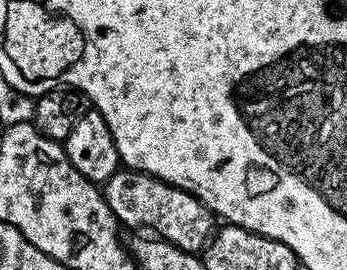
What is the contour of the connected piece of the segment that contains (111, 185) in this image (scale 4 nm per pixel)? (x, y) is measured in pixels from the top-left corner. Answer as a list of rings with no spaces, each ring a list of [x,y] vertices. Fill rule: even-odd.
[[[120,167],[102,185],[102,192],[110,211],[121,226],[128,225],[132,231],[151,231],[159,240],[168,241],[187,253],[199,254],[212,240],[218,221],[212,210],[208,209],[192,193],[174,187],[168,181],[140,173],[137,169]],[[153,229],[153,230],[152,230]]]

